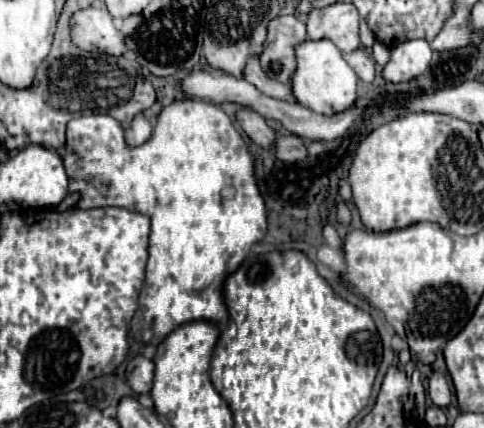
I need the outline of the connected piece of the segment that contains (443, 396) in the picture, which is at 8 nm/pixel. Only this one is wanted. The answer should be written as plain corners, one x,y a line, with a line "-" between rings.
434,373
428,381
428,395
432,399
432,403
436,407
446,407
452,399
452,393
450,393
450,387
448,387
448,381
442,373

